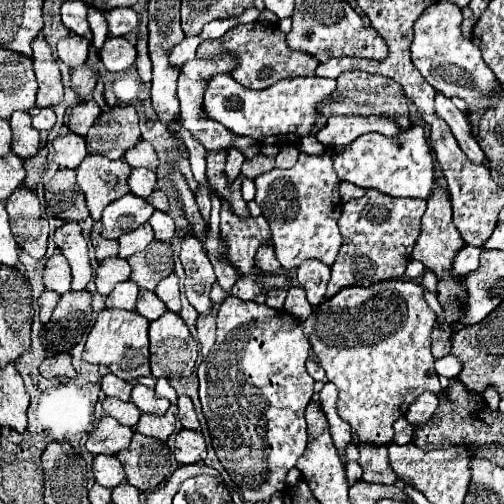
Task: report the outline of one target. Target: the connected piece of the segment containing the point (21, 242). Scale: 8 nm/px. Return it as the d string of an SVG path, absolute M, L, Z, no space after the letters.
M18 186L6 200L6 212L10 218L12 236L18 246L32 258L46 254L48 220L40 216L40 202L36 194L24 186Z

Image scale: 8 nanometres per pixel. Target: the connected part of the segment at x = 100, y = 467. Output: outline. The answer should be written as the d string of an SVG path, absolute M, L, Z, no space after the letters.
M96 456L92 462L92 472L94 480L106 488L114 488L124 480L124 470L116 456Z

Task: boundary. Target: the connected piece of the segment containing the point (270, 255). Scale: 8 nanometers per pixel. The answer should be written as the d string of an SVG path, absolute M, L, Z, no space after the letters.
M260 246L256 256L254 256L254 262L264 274L274 274L280 268L280 264L276 262L276 254L274 254L272 246Z

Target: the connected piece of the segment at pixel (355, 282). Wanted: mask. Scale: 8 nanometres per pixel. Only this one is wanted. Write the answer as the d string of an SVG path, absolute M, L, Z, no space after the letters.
M366 190L362 198L346 202L338 220L342 248L332 266L326 298L332 298L342 288L364 286L402 278L412 256L412 246L420 234L420 218L426 210L422 198L392 198L380 190Z

